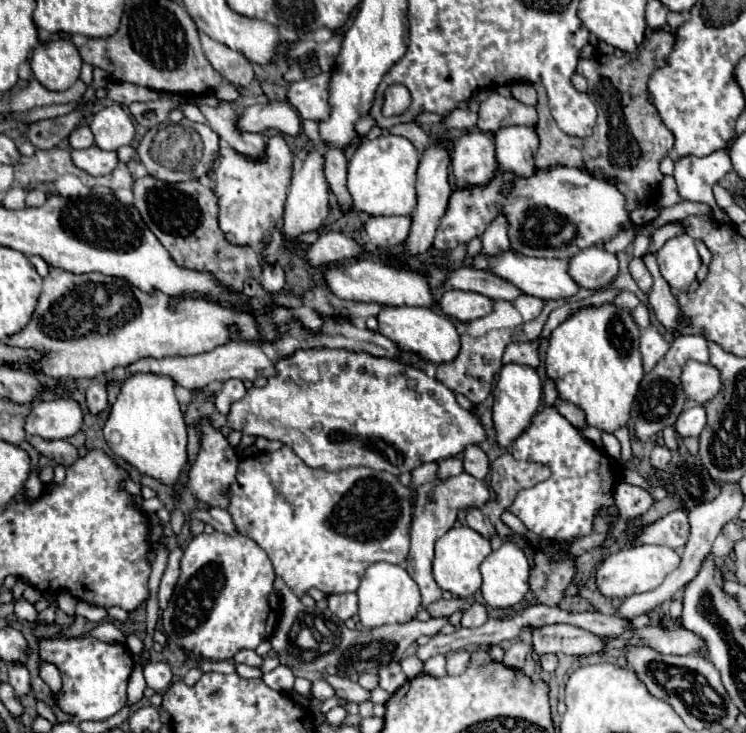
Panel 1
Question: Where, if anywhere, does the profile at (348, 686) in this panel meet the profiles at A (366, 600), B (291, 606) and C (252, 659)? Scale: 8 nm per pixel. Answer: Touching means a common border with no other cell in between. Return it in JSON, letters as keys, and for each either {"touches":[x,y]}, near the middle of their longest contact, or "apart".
{"A":"apart","B":{"touches":[339,675]},"C":"apart"}

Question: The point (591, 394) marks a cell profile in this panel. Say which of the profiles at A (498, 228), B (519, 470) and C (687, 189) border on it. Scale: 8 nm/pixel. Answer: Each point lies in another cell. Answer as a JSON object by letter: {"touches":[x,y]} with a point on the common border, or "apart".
{"A":"apart","B":"apart","C":"apart"}

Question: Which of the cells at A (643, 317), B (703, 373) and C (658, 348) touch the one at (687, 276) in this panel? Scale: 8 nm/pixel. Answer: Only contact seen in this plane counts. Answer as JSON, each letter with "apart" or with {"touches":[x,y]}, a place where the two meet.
{"A":"apart","B":"apart","C":"apart"}

